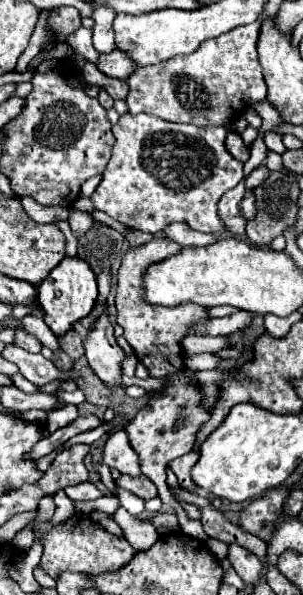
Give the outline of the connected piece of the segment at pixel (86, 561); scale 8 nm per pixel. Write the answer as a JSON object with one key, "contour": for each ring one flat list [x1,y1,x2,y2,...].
{"contour":[[76,513,72,519,68,519,66,523,58,527,52,527,50,523,40,523,36,525,36,537,40,533,44,535,44,541,42,541,44,553,42,553,40,567,54,579,62,571,80,571,88,575,98,575,104,571,118,571,134,555,132,545,124,537,108,533,106,529,94,525,88,519,88,515,80,515,80,513]]}

